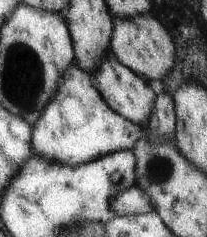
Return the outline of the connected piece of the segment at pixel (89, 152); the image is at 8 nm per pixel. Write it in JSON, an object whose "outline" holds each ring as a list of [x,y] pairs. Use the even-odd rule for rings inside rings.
{"outline":[[[72,64],[64,71],[55,93],[31,126],[31,152],[49,161],[75,167],[111,152],[132,150],[140,135],[141,128],[137,124],[108,108],[96,90],[91,74]],[[64,98],[70,98],[70,132],[60,116],[60,104]]]}

